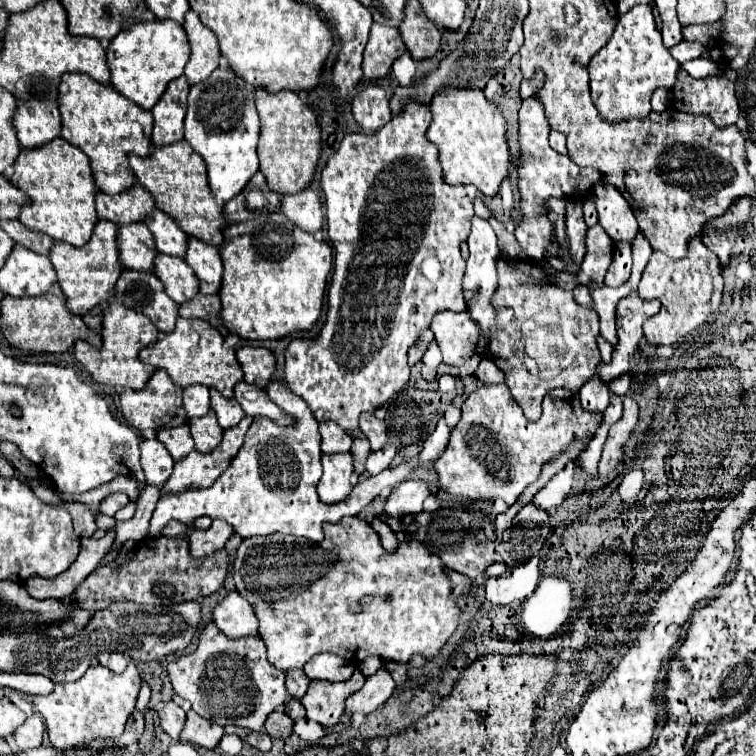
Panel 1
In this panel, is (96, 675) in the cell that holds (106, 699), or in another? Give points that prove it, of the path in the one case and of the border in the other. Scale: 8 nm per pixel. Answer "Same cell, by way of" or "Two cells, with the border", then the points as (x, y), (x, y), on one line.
Same cell, by way of (96, 689)

